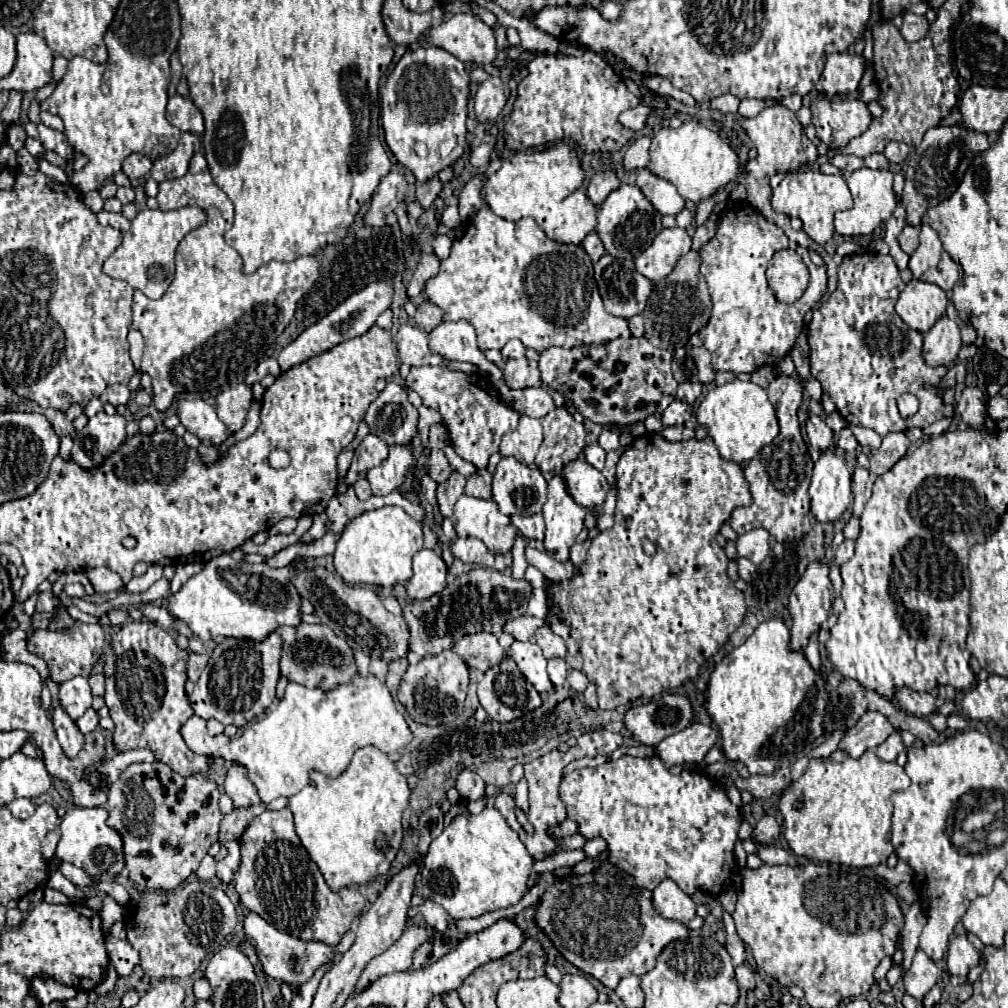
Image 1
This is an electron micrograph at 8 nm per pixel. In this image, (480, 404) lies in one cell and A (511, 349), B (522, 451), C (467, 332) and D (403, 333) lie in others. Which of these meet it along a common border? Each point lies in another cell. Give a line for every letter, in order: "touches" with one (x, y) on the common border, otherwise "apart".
A: apart
B: touches (508, 432)
C: touches (485, 377)
D: touches (434, 365)

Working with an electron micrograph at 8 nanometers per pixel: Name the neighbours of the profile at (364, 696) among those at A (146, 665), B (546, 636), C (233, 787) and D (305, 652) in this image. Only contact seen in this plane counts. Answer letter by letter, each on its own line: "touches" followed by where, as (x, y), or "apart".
A: touches (187, 744)
B: apart
C: touches (249, 778)
D: touches (322, 688)

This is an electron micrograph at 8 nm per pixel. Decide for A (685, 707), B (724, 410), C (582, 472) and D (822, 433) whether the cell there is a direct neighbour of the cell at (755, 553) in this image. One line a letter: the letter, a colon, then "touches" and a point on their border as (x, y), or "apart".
A: apart
B: apart
C: apart
D: apart

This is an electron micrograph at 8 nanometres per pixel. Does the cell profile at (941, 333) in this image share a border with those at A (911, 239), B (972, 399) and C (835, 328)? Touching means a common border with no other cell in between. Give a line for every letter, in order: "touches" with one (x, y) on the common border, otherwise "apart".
A: apart
B: apart
C: touches (923, 357)

